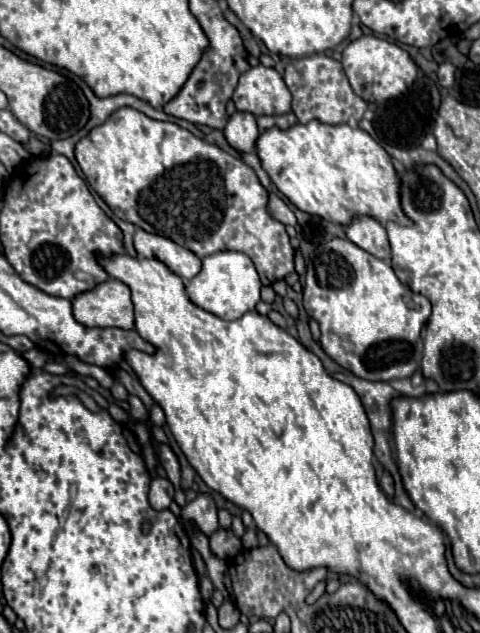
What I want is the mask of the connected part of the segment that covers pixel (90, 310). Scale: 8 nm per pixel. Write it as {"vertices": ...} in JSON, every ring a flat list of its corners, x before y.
{"vertices":[[106,280,94,290,72,300,74,318,84,326,110,326,134,330,134,306,128,286,120,280]]}

